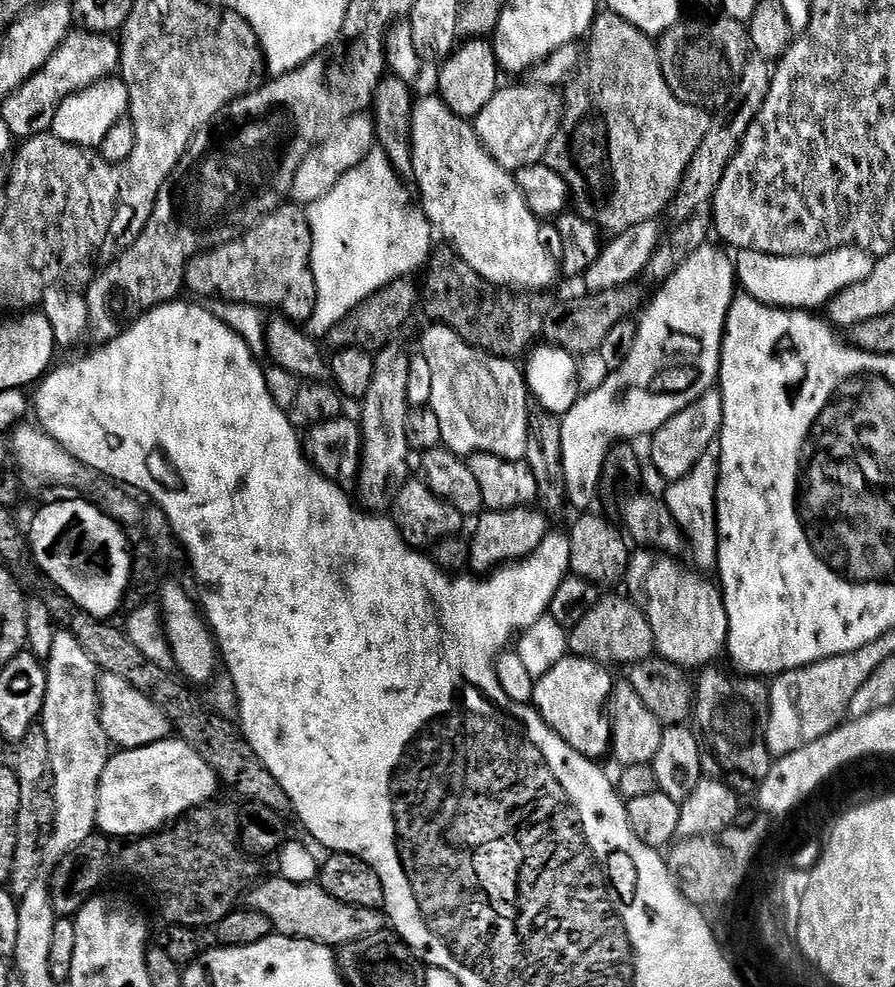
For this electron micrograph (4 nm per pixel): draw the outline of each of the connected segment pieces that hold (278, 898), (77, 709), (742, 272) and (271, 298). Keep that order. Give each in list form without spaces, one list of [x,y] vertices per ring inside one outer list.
[[[279,874],[269,880],[261,879],[247,893],[247,907],[266,914],[273,929],[281,936],[296,936],[299,940],[313,940],[336,950],[345,944],[366,938],[370,934],[385,931],[386,916],[375,908],[363,908],[346,902],[338,902],[319,883],[295,884]]]
[[[70,630],[57,631],[50,654],[46,657],[46,667],[48,670],[48,682],[46,684],[46,698],[42,709],[42,727],[44,737],[50,746],[50,766],[52,767],[52,781],[54,782],[54,802],[56,803],[56,821],[52,827],[52,848],[60,852],[72,852],[75,848],[83,849],[87,845],[88,840],[97,831],[96,819],[98,818],[98,786],[102,782],[102,770],[106,770],[106,762],[110,755],[110,743],[106,736],[106,731],[102,728],[100,721],[100,682],[98,679],[98,669],[94,658],[90,658],[90,654],[86,654],[86,650],[82,646],[82,642],[78,642],[78,638],[74,638],[74,634]]]
[[[839,248],[825,256],[771,256],[740,252],[734,260],[738,284],[747,295],[774,308],[820,310],[842,290],[870,278],[876,260],[861,248]]]
[[[288,202],[234,242],[196,256],[188,264],[186,288],[213,301],[254,304],[264,310],[277,308],[277,313],[293,322],[306,322],[314,314],[316,300],[311,252],[307,211],[299,203]]]

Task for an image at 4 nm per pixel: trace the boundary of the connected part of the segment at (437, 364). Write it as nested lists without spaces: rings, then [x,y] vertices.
[[[439,322],[433,323],[432,328],[428,328],[424,332],[424,337],[420,340],[419,351],[424,354],[426,361],[430,364],[430,371],[433,374],[433,392],[430,407],[434,410],[434,414],[438,414],[438,420],[442,425],[442,438],[444,439],[443,447],[449,452],[455,452],[461,458],[473,456],[476,452],[485,452],[486,454],[494,454],[501,456],[503,460],[524,460],[527,454],[527,444],[530,431],[530,414],[528,416],[528,404],[530,405],[530,393],[528,390],[528,381],[525,373],[515,368],[511,359],[502,356],[491,356],[488,352],[482,352],[478,348],[467,344],[464,339],[457,334],[452,328],[447,328],[445,324]]]

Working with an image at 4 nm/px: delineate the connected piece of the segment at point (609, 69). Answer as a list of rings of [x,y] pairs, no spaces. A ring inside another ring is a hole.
[[[607,10],[601,11],[597,15],[595,24],[592,26],[588,42],[588,61],[586,59],[583,61],[582,67],[572,76],[567,87],[563,89],[564,119],[559,132],[556,133],[556,137],[552,139],[551,146],[548,147],[547,159],[550,161],[552,169],[558,174],[562,174],[562,178],[566,178],[568,191],[575,197],[575,211],[583,216],[584,219],[589,220],[593,226],[603,230],[605,233],[619,234],[647,220],[656,220],[659,217],[659,212],[664,207],[667,209],[675,201],[676,194],[681,182],[683,182],[687,168],[698,152],[699,146],[702,145],[702,140],[706,137],[706,132],[710,130],[712,116],[703,108],[696,108],[692,104],[682,102],[672,93],[670,86],[666,82],[666,78],[662,74],[660,50],[657,41],[653,37],[647,36],[642,30],[630,26],[630,22],[626,22],[618,14]]]

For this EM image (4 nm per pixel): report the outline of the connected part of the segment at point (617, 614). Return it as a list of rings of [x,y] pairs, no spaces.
[[[605,595],[598,606],[594,606],[594,610],[590,610],[590,614],[586,614],[586,618],[582,618],[582,622],[568,632],[568,651],[571,655],[595,660],[605,666],[631,666],[653,655],[656,643],[646,614],[639,604],[621,596]]]

